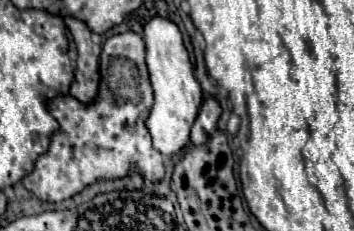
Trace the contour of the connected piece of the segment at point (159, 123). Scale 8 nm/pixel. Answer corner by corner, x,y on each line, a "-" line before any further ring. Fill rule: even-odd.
160,16
152,18
144,26
144,42
146,42
146,64
154,88
154,106
146,120
146,126
152,134
154,148
162,156
172,158
190,142
190,128
202,106
204,92
198,80
194,78
188,52
182,44
182,34
174,22

